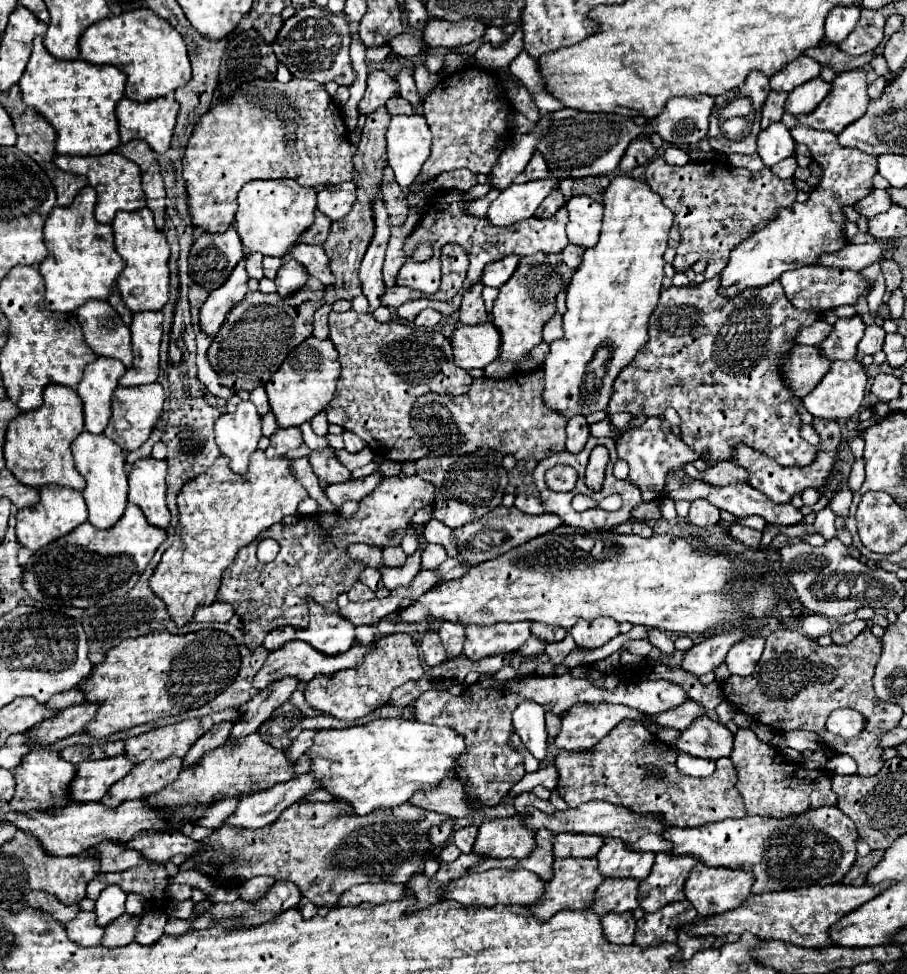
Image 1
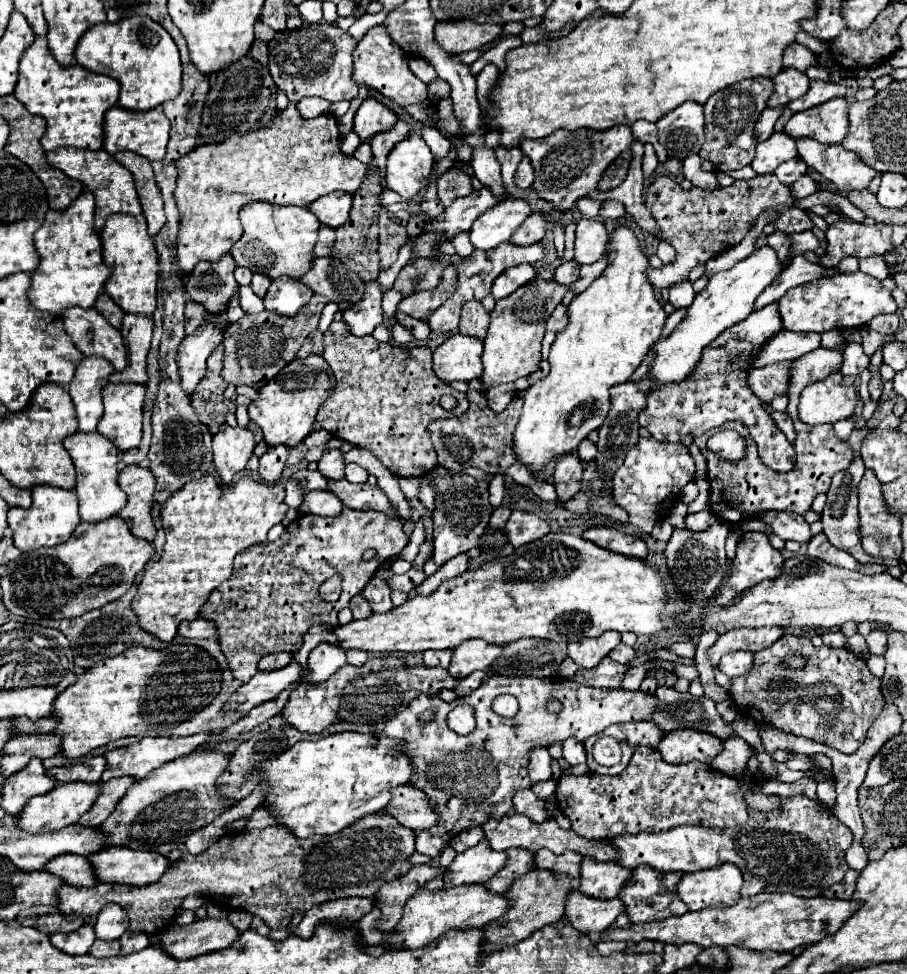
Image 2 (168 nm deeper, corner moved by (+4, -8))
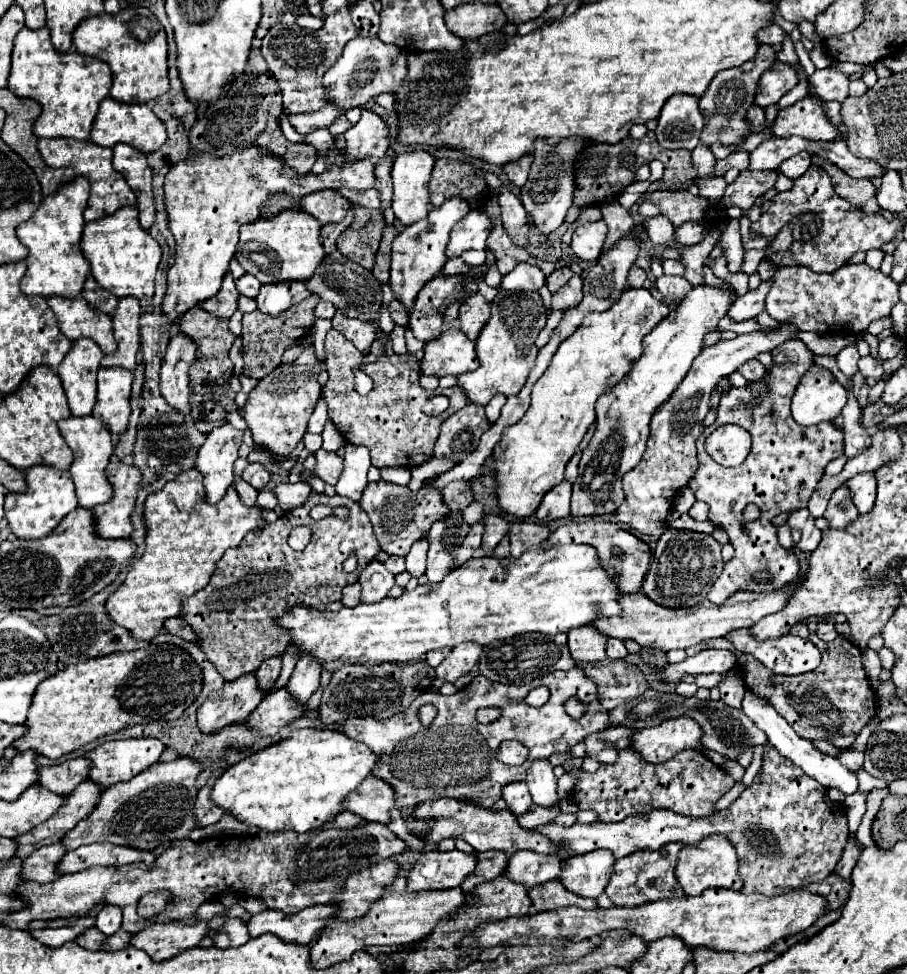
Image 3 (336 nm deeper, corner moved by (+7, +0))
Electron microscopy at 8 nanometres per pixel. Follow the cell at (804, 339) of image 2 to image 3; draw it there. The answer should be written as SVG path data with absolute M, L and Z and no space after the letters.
M778 324L776 328L750 332L750 334L738 334L732 340L722 340L714 346L706 346L698 358L694 360L690 372L680 382L680 386L674 390L670 400L656 412L656 418L652 418L650 424L650 438L646 452L636 468L626 472L622 478L624 488L624 502L616 510L618 522L638 530L640 534L650 536L662 536L668 528L666 516L670 508L674 506L674 496L680 488L688 484L688 480L696 474L698 458L696 458L696 438L702 430L702 420L708 414L708 400L722 376L730 376L736 372L744 362L758 358L762 352L772 352L778 344L784 344L786 340L792 340L798 336L798 328L794 324Z

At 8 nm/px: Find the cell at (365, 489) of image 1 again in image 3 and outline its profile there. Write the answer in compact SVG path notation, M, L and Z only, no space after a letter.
M298 480L298 482L282 482L274 488L274 494L278 496L278 506L282 510L292 510L292 508L298 508L300 504L306 504L306 500L310 498L312 494L312 488L310 484Z

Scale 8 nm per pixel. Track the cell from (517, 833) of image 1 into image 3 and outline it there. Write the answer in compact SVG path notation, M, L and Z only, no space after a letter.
M424 852L408 876L408 890L448 890L462 886L462 882L476 868L476 852Z

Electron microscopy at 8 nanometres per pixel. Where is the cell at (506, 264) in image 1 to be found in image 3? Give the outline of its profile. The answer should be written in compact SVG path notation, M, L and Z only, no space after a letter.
M528 262L518 264L512 272L502 276L502 290L518 292L518 290L540 290L540 286L546 282L544 272L538 266L532 266Z

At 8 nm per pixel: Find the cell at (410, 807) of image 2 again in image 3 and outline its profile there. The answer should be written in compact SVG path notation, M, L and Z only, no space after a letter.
M368 776L346 798L346 808L366 820L390 824L392 822L390 810L392 810L394 802L396 802L394 792L392 792L390 784L386 784L386 780L380 780L378 776Z

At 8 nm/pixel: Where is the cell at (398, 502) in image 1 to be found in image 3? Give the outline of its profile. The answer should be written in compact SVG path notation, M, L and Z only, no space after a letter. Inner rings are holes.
M312 492L304 506L288 510L260 534L248 534L240 548L226 552L206 588L184 602L180 616L198 632L200 646L218 672L222 672L226 680L236 680L238 676L254 672L262 660L284 654L290 636L274 628L274 616L282 616L282 612L294 608L294 604L326 608L330 602L340 600L340 588L354 584L380 550L372 524L358 502L346 500L340 494L328 498L326 494ZM318 504L330 508L346 504L350 518L346 522L336 516L312 520L310 510ZM298 526L308 526L312 532L302 552L288 546L288 534ZM350 554L356 554L358 568L354 574L344 574L342 562Z

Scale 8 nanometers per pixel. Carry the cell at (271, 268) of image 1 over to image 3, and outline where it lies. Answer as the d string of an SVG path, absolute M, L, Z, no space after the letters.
M244 274L240 280L236 280L236 288L238 288L238 292L240 292L240 294L254 298L254 296L258 294L258 290L260 290L260 282L258 282L258 278L256 278L256 276Z

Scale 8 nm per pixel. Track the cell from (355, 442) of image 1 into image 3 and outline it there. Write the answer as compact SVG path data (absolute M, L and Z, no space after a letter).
M346 444L346 454L344 454L344 470L342 476L336 484L336 492L352 498L352 500L360 500L364 486L368 484L366 480L366 472L370 468L370 454L364 446L356 446L356 444Z

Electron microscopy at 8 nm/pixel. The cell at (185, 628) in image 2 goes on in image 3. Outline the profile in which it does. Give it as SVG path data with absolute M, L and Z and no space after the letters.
M180 616L166 620L166 622L164 622L164 628L166 628L166 632L176 634L176 636L186 638L186 640L194 640L194 636L196 636L196 632L194 632L194 630L190 630L190 628L188 628L188 624L186 624Z

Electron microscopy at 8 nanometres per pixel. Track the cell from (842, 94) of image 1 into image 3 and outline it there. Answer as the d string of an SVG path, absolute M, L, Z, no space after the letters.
M812 96L780 110L772 132L780 138L796 134L806 140L834 140L838 136L838 128L834 128L834 124L826 120L826 112L822 112L822 100Z

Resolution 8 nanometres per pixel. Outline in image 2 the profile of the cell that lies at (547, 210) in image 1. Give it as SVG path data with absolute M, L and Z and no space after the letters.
M531 214L509 238L509 244L517 244L517 246L531 246L537 244L543 236L545 236L545 226L549 222L543 218L543 214Z

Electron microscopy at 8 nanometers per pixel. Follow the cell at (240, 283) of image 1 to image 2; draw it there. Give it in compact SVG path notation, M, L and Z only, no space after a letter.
M205 324L195 334L185 336L177 350L177 366L181 376L181 388L187 396L197 392L197 384L205 374L207 358L213 348L221 342L223 332L215 324Z

